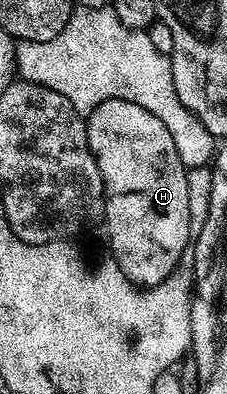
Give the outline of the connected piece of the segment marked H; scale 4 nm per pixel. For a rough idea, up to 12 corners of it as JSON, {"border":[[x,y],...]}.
{"border":[[140,104],[85,119],[109,257],[160,284],[192,242],[179,143]]}

